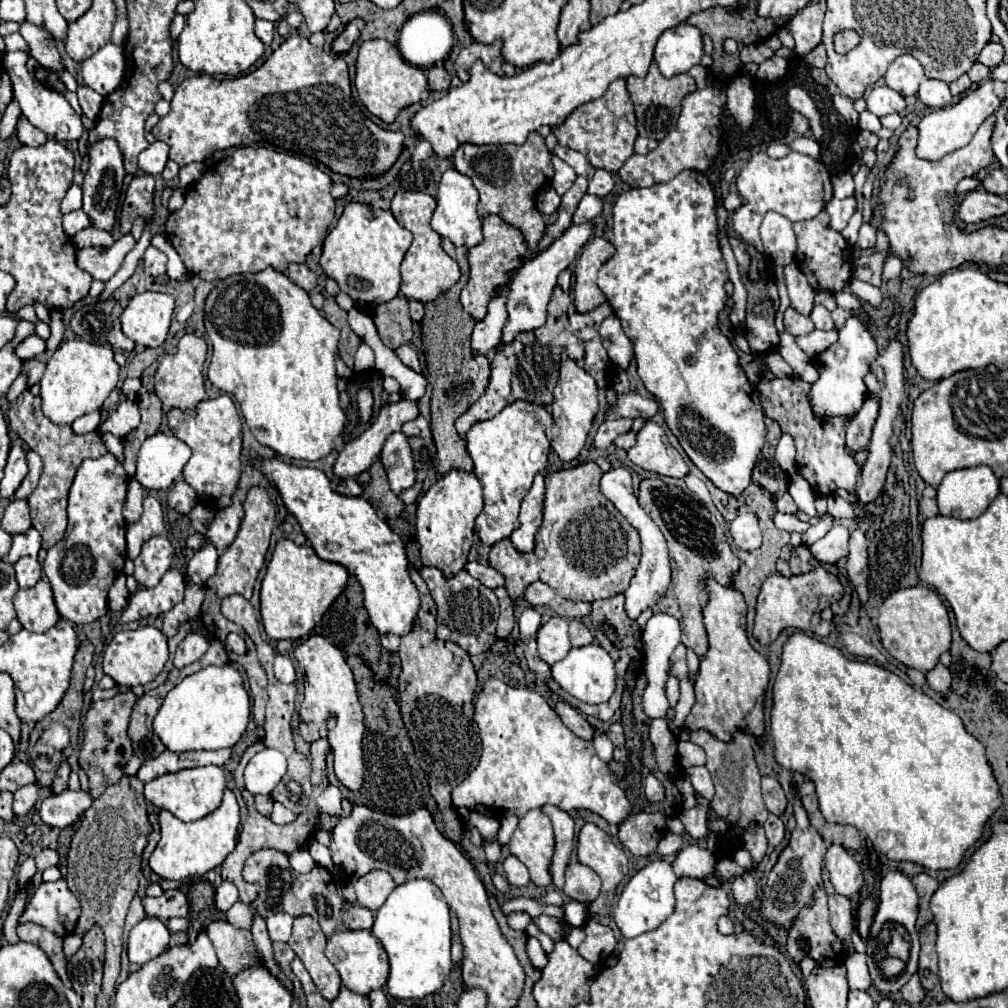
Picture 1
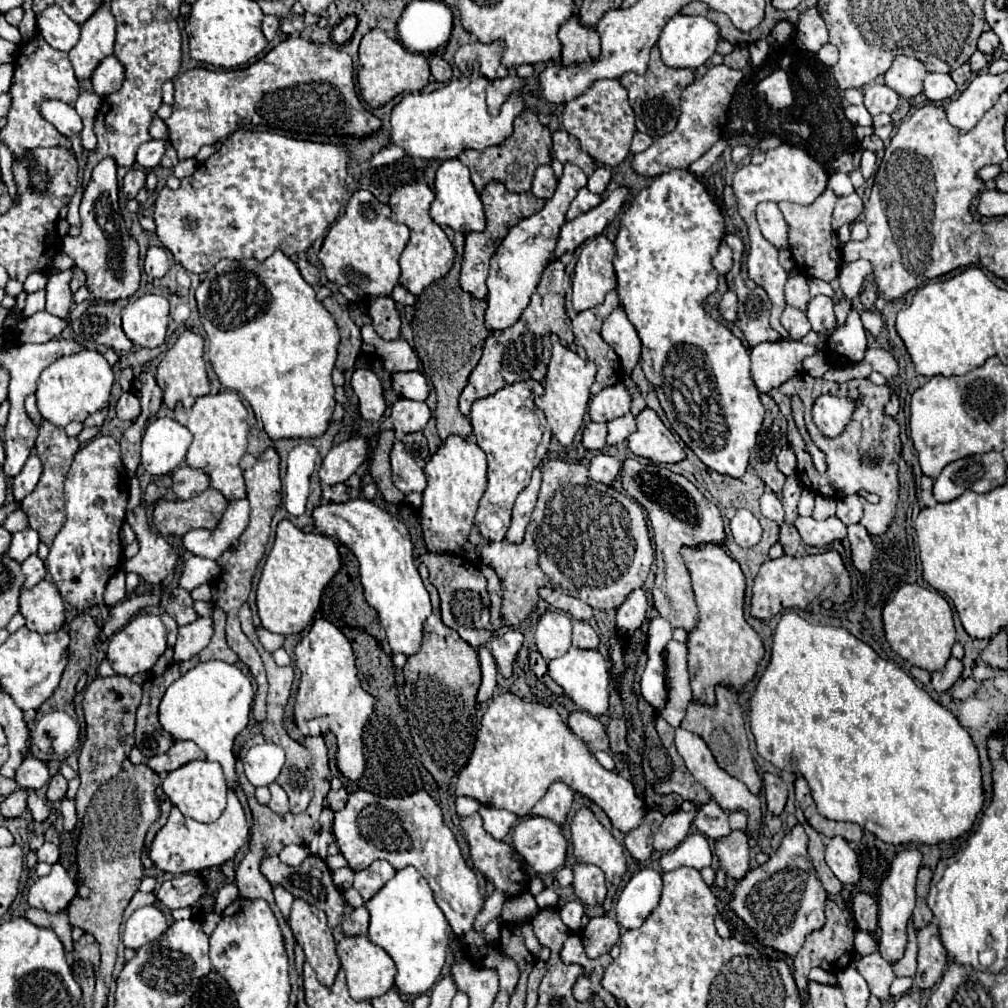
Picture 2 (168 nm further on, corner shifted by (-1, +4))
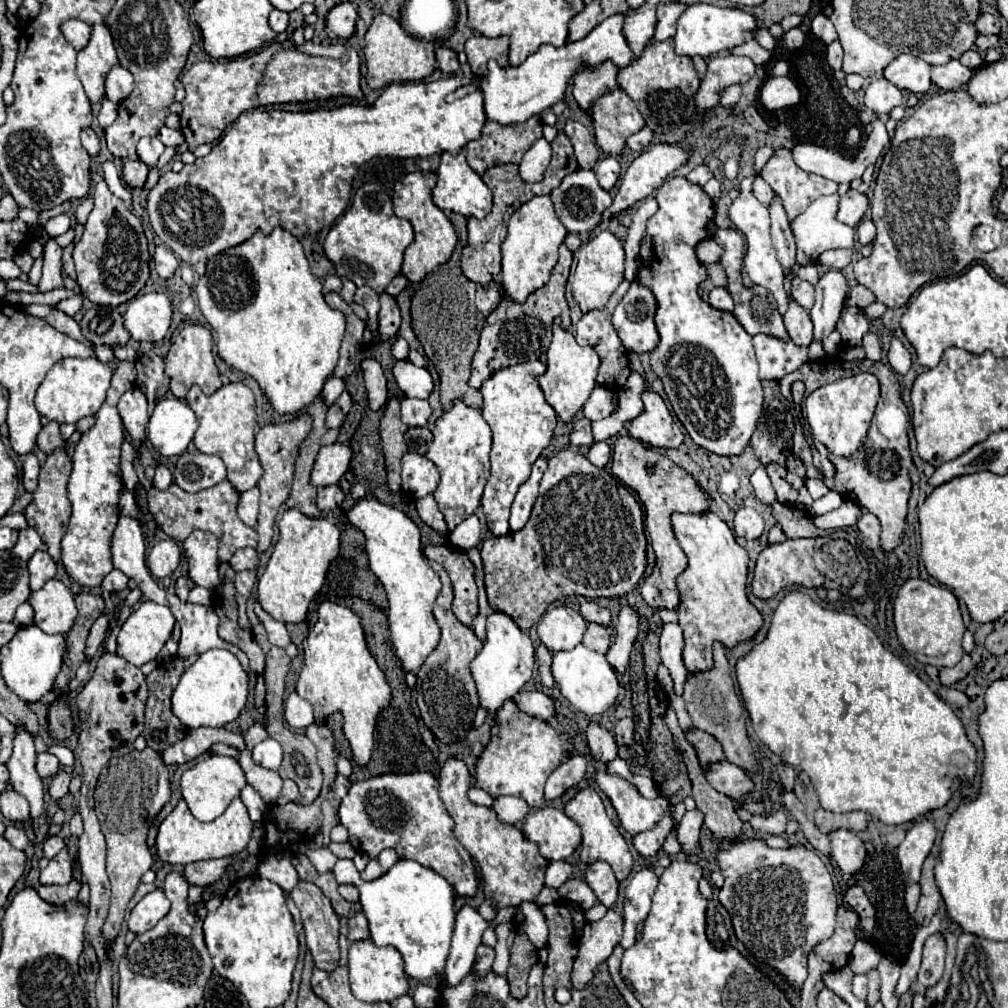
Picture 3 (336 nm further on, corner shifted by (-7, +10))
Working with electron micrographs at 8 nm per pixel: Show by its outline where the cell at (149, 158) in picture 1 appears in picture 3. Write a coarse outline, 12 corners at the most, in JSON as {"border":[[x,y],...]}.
{"border":[[141,138],[137,154],[155,166],[165,146],[159,138]]}

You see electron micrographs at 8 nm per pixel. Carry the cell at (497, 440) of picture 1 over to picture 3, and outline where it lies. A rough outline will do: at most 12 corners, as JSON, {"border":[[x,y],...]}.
{"border":[[540,360],[495,372],[481,386],[493,430],[481,506],[495,536],[557,414]]}

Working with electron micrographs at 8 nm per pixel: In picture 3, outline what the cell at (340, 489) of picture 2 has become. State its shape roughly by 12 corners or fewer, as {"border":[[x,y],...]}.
{"border":[[341,486],[317,488],[319,510],[333,510],[343,502]]}

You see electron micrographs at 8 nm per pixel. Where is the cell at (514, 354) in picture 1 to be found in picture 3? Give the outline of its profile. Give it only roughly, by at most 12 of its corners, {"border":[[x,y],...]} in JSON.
{"border":[[559,248],[551,280],[527,302],[503,298],[473,358],[469,386],[547,354],[551,324],[571,328]]}

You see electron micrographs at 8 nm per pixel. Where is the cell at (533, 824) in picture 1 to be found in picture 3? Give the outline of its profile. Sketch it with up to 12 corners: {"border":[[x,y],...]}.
{"border":[[545,806],[525,818],[523,834],[549,860],[567,860],[579,826]]}

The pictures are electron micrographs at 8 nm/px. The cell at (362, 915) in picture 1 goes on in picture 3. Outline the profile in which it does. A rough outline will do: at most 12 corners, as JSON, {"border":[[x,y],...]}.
{"border":[[363,912],[349,916],[349,942],[369,938]]}

